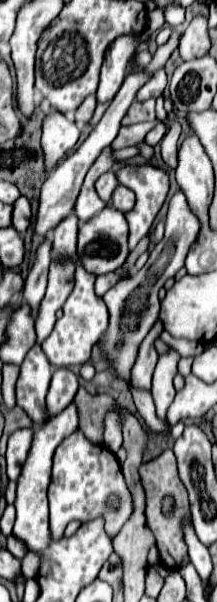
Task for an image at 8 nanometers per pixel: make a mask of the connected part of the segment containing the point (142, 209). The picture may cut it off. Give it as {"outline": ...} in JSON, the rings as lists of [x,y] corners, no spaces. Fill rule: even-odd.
{"outline":[[[152,164],[122,166],[116,172],[116,178],[120,184],[124,184],[126,188],[130,188],[136,194],[134,208],[124,214],[128,228],[130,228],[128,248],[132,252],[134,246],[146,236],[156,214],[160,212],[160,208],[168,196],[168,190],[170,190],[170,178],[168,178],[166,170],[156,168]]]}

